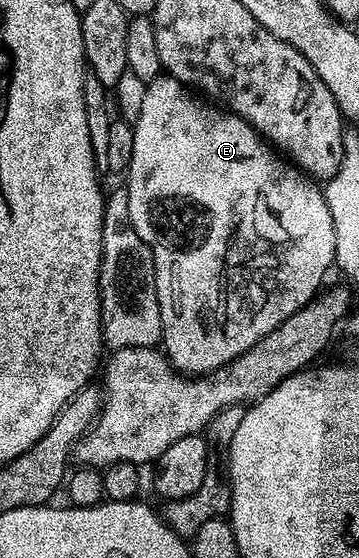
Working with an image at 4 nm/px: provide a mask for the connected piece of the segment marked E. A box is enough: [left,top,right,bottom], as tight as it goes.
[124,74,336,378]

